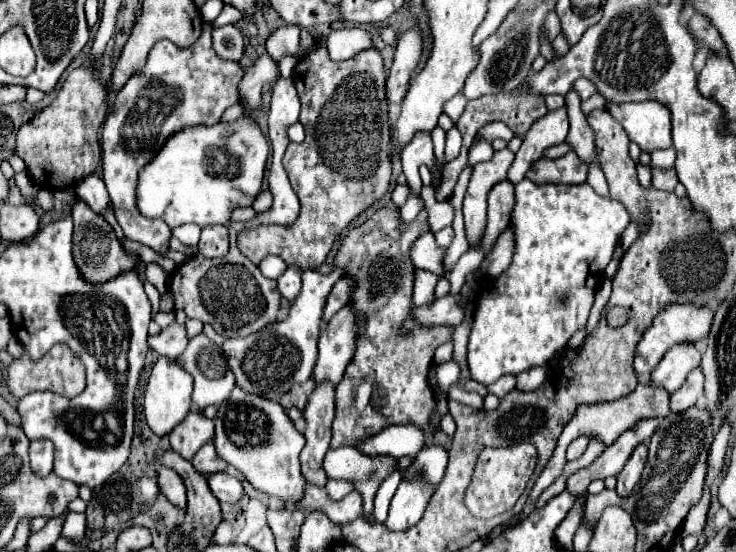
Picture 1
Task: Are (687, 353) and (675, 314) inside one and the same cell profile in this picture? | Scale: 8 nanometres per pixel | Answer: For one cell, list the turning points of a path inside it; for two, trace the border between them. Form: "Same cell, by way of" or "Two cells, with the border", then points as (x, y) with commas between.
Two cells, with the border (647, 379), (651, 372), (655, 371), (663, 356), (666, 356), (666, 353), (671, 351), (671, 348), (674, 348), (677, 344), (687, 343), (703, 346)

